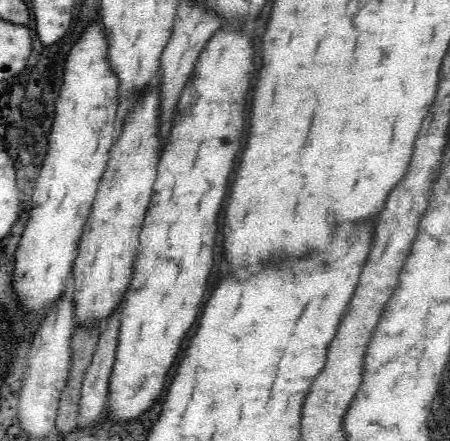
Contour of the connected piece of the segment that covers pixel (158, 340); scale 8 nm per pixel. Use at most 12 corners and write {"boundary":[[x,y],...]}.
{"boundary":[[213,33],[140,231],[107,409],[167,393],[213,269],[253,43]]}

